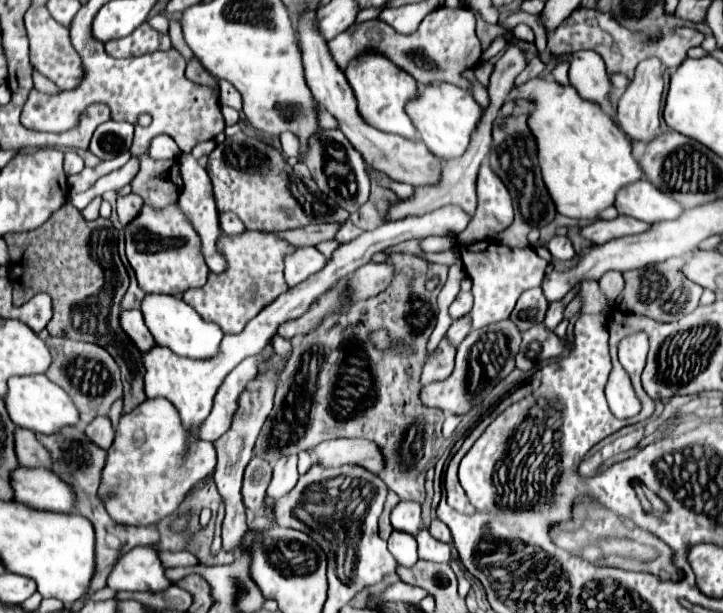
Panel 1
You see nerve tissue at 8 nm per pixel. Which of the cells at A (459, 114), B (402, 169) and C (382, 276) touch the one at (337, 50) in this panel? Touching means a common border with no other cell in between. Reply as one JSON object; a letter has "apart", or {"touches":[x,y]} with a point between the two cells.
{"A":{"touches":[445,83]},"B":{"touches":[333,57]},"C":"apart"}

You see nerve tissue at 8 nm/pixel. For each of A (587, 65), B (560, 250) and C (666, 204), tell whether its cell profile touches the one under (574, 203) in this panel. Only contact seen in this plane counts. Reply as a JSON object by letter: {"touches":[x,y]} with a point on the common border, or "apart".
{"A":{"touches":[583,97]},"B":"apart","C":{"touches":[622,188]}}

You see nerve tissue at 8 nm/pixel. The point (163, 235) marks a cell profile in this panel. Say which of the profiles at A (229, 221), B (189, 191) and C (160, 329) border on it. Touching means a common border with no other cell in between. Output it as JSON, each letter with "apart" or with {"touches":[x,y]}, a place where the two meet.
{"A":"apart","B":{"touches":[195,233]},"C":{"touches":[160,293]}}

